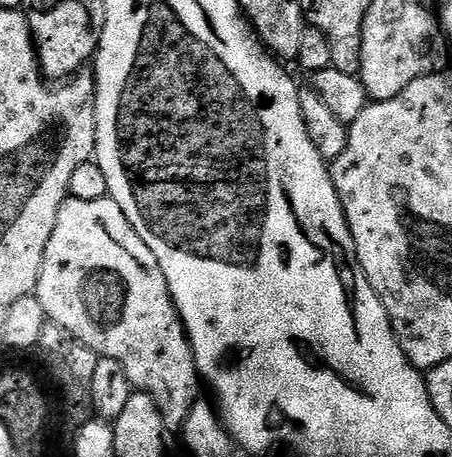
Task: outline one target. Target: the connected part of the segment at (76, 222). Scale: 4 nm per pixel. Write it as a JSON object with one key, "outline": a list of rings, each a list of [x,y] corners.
{"outline":[[[69,197],[64,200],[58,213],[58,221],[54,225],[54,233],[50,233],[50,241],[46,245],[46,253],[42,257],[42,269],[40,270],[38,285],[34,294],[36,300],[42,305],[45,316],[52,323],[56,324],[65,336],[73,335],[76,338],[73,340],[79,346],[92,350],[101,359],[118,361],[118,365],[122,365],[122,369],[126,369],[126,377],[131,381],[133,388],[136,391],[144,391],[152,398],[154,405],[158,407],[158,413],[164,419],[165,428],[183,428],[184,419],[190,413],[192,406],[197,402],[200,395],[198,394],[200,387],[202,388],[202,380],[196,372],[196,362],[192,356],[192,346],[188,344],[188,333],[184,329],[184,323],[180,319],[180,314],[176,312],[172,294],[166,285],[164,274],[154,257],[154,253],[150,253],[150,249],[146,249],[146,241],[142,241],[142,237],[138,237],[138,233],[134,233],[130,221],[126,221],[126,213],[122,213],[122,209],[118,209],[118,205],[113,199],[105,197],[98,201],[78,201]]]}

